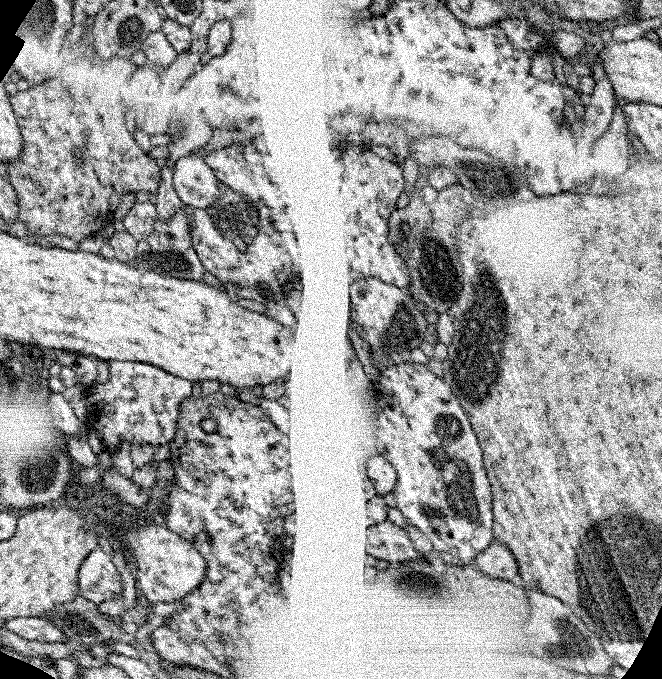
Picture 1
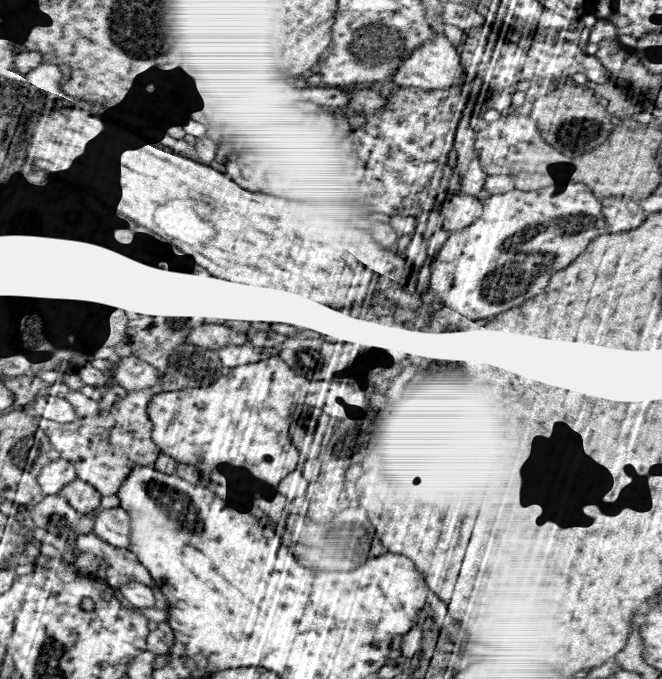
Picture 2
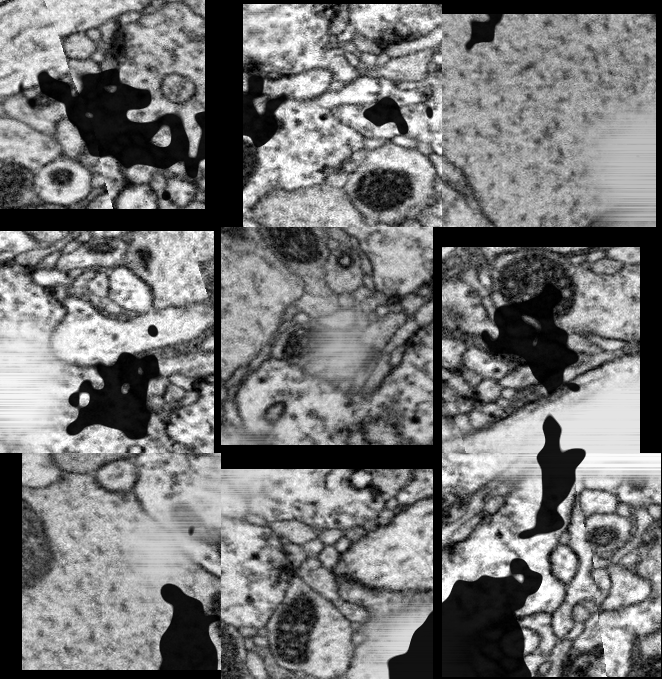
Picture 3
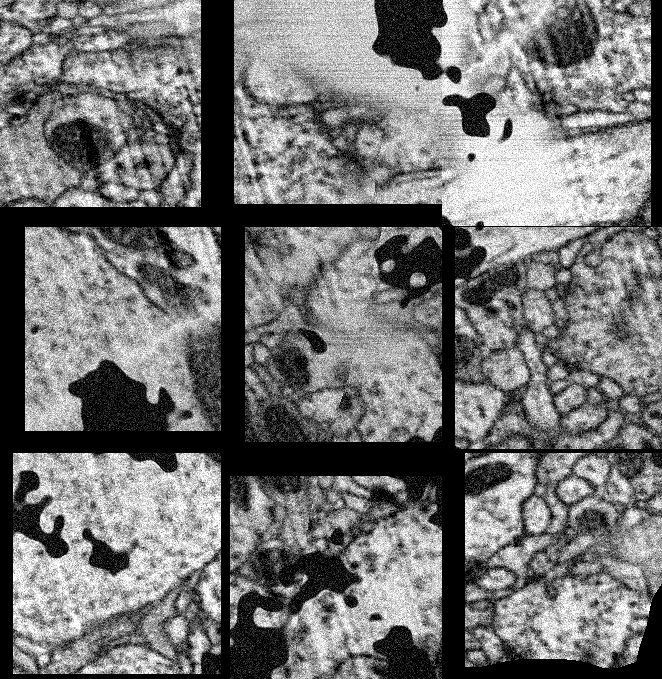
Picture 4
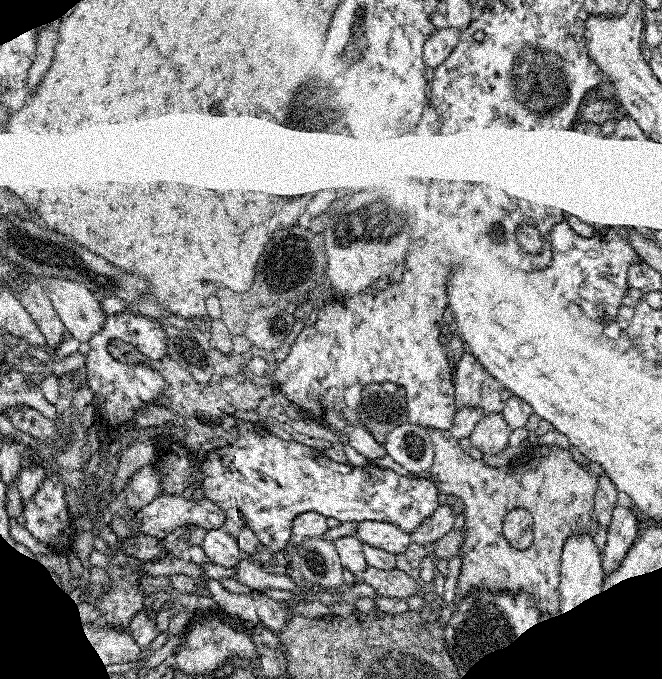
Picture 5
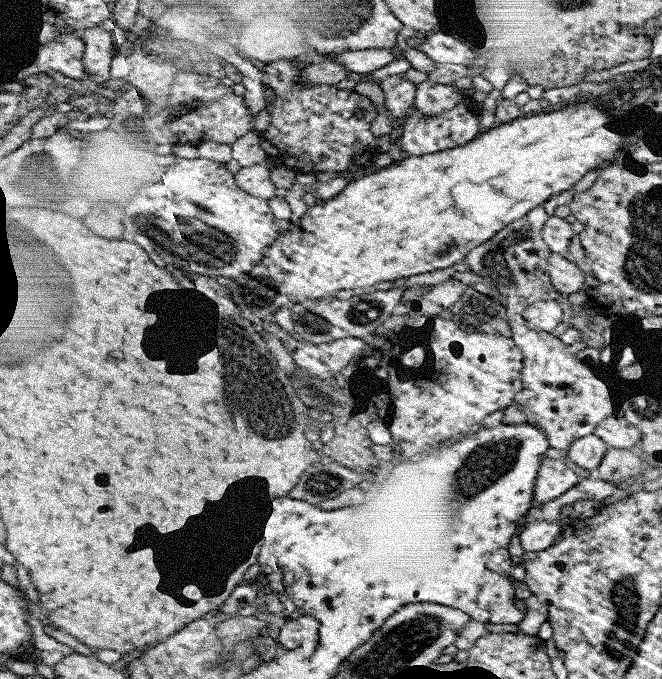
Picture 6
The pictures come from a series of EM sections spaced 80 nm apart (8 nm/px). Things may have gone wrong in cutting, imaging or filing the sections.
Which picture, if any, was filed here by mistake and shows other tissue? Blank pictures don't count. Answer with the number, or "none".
none

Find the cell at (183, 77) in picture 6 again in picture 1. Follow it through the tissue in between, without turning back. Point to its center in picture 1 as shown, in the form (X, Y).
(384, 541)

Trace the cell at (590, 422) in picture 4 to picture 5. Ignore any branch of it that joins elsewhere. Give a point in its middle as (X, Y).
(389, 537)

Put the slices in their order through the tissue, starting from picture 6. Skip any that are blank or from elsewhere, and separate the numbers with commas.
6, 2, 4, 1, 3, 5

